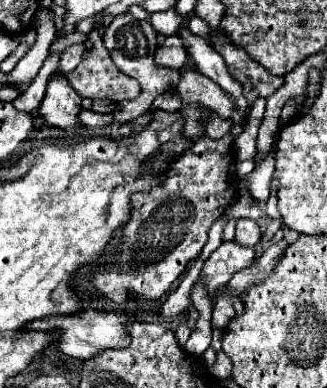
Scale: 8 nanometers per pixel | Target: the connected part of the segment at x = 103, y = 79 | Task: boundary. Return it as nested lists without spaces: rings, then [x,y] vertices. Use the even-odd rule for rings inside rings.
[[[99,33],[91,37],[91,45],[93,45],[93,47],[87,49],[87,53],[83,55],[83,61],[67,75],[67,81],[71,83],[71,87],[73,87],[81,97],[89,97],[89,99],[121,101],[121,99],[133,99],[133,95],[139,95],[139,91],[141,91],[139,83],[137,83],[133,77],[127,77],[125,73],[121,73],[121,71],[113,65],[113,61],[111,61],[111,57],[109,57],[109,53],[107,53],[107,49],[105,49],[105,45],[103,45]]]

